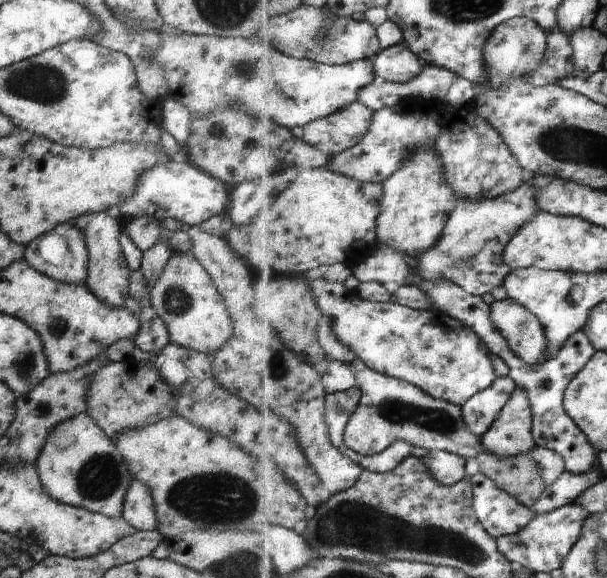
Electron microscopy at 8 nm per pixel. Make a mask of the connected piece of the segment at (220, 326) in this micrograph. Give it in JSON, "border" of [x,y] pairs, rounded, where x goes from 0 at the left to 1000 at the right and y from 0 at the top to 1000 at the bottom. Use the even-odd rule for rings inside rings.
{"border":[[[313,434],[285,438],[278,445],[267,476],[245,503],[245,519],[273,562],[283,593],[297,600],[349,614],[382,583],[382,554],[369,519]]]}

